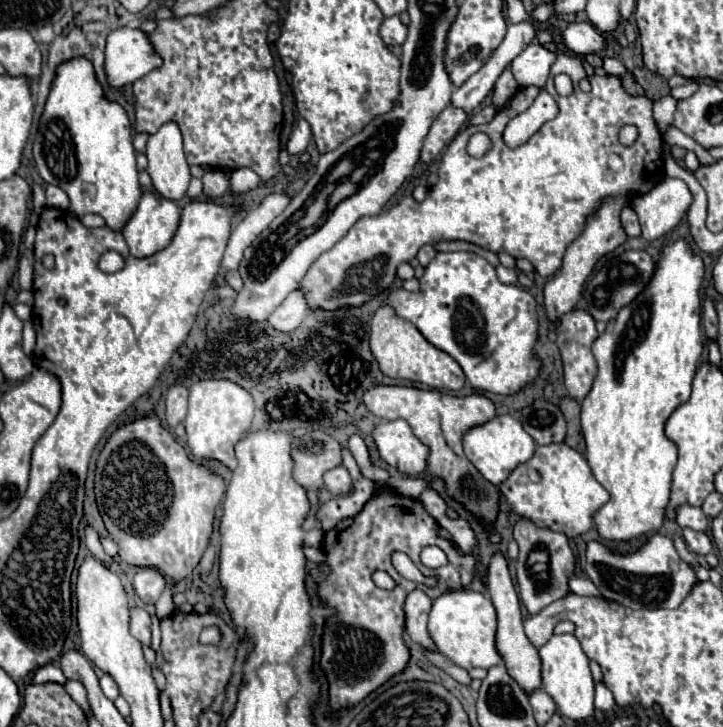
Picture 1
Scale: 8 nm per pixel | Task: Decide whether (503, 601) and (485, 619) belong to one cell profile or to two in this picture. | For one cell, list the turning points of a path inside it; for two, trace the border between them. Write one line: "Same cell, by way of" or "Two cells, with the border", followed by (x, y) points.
Two cells, with the border (487, 594), (490, 595), (496, 610), (497, 631), (495, 648), (502, 658), (502, 663)

